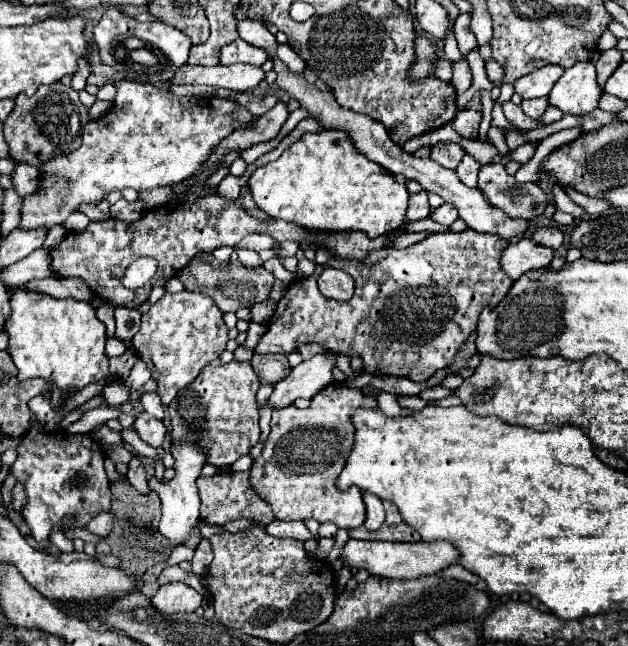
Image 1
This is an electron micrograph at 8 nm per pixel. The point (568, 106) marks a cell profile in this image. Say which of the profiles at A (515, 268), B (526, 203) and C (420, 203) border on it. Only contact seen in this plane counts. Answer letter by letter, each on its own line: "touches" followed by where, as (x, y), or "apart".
A: apart
B: apart
C: apart

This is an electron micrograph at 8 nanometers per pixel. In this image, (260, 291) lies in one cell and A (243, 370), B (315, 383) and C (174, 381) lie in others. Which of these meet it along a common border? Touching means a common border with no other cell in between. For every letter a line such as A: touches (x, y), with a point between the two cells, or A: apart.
A: apart
B: apart
C: touches (209, 297)

